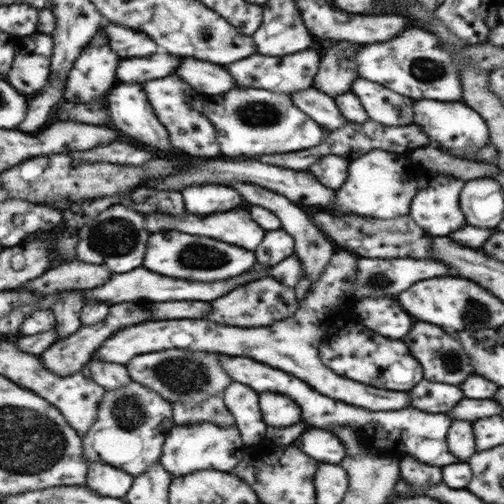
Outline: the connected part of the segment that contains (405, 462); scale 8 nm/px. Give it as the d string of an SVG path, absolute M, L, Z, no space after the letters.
M402 458L400 460L400 474L402 479L412 486L414 492L410 492L408 496L418 497L424 495L425 488L431 487L433 484L442 481L442 471L439 466L429 465L418 462L415 458Z

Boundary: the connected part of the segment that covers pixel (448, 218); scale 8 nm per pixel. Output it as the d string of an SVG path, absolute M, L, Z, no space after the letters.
M440 173L430 174L438 176L438 188L426 186L418 190L412 199L409 215L428 234L448 236L466 226L465 216L458 202L466 181Z

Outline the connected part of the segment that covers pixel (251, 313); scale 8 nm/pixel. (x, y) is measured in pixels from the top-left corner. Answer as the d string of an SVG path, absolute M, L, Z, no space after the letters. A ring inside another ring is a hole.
M262 278L256 280L254 284L248 284L248 288L236 288L230 296L222 296L222 300L216 300L212 304L212 312L210 316L206 316L206 320L216 320L220 324L234 324L234 326L268 326L274 320L284 320L292 316L299 307L297 303L295 290L292 290L283 282L278 282L274 278ZM248 312L248 316L246 316Z

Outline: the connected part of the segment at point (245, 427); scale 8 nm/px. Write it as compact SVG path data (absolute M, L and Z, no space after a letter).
M234 381L223 393L223 401L235 418L245 446L257 445L264 440L267 424L261 412L258 392L249 385Z

